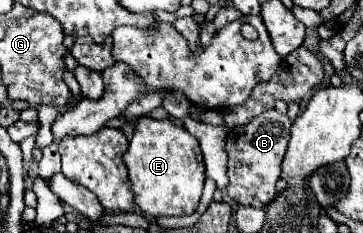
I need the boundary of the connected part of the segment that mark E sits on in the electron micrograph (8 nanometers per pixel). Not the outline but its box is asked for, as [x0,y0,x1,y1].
[123,116,205,216]

